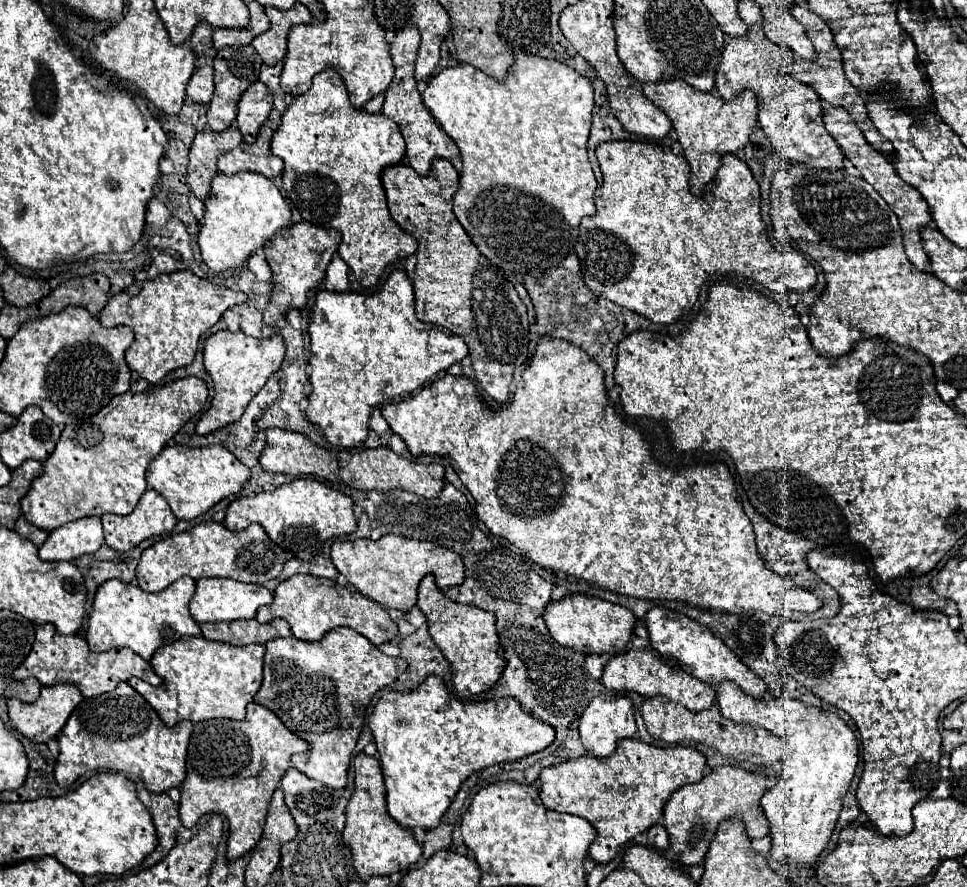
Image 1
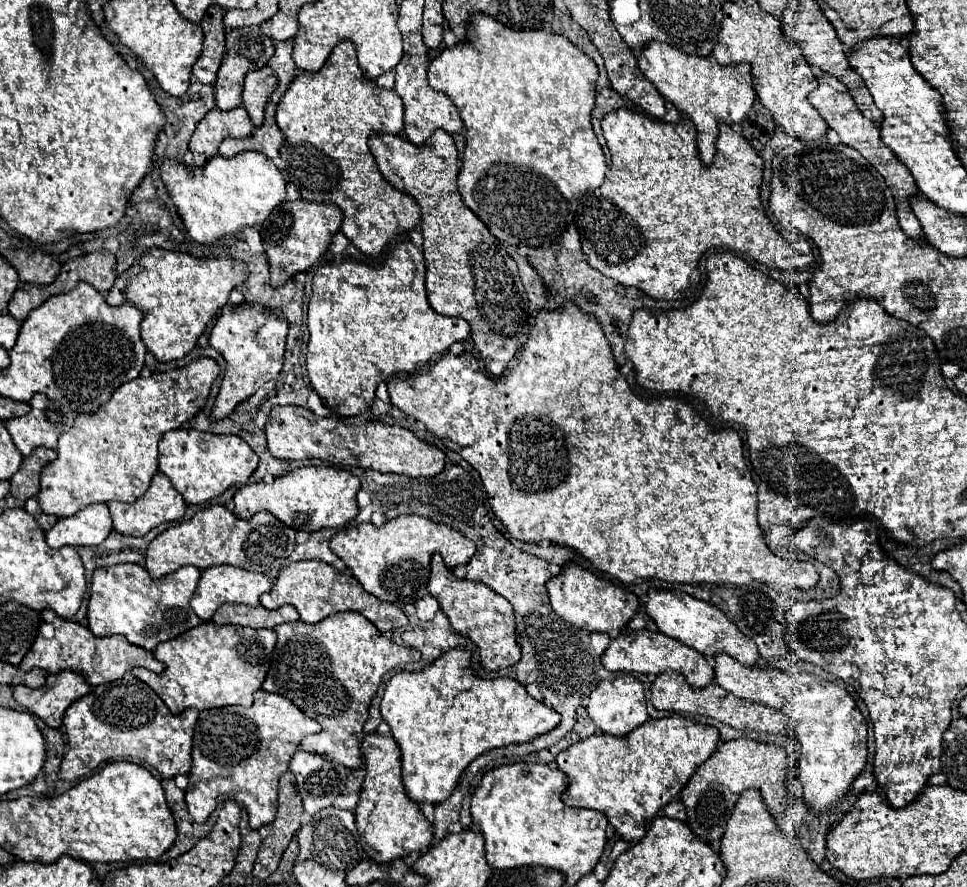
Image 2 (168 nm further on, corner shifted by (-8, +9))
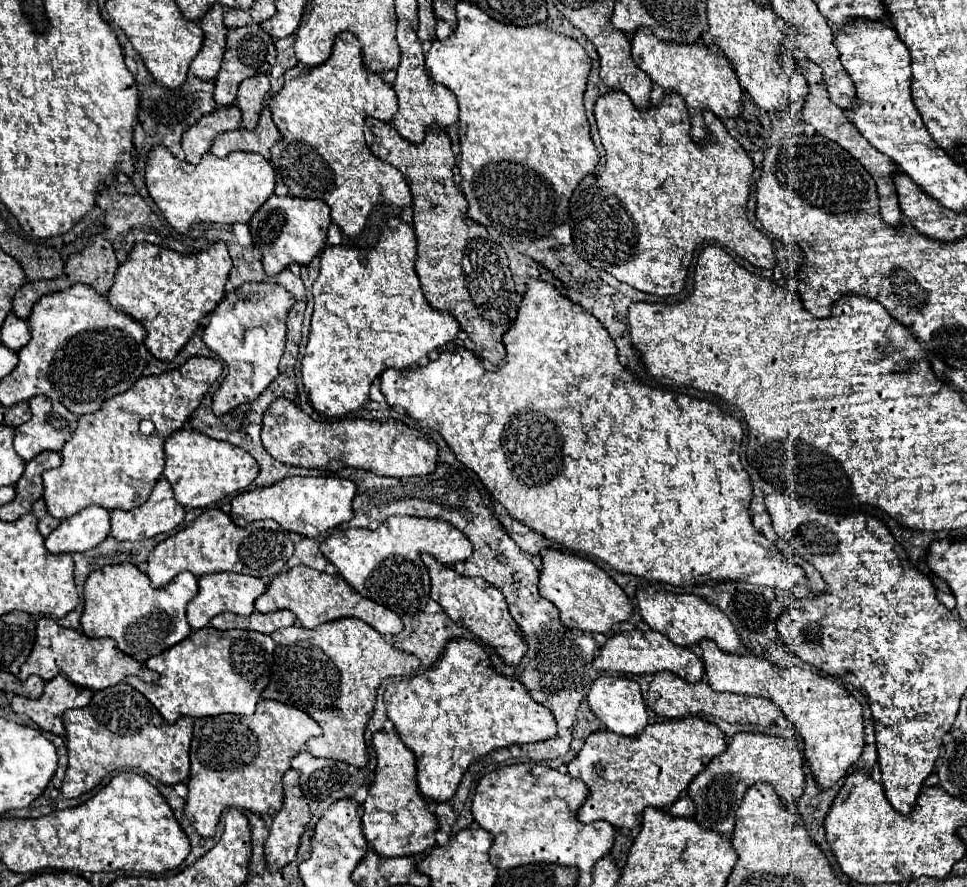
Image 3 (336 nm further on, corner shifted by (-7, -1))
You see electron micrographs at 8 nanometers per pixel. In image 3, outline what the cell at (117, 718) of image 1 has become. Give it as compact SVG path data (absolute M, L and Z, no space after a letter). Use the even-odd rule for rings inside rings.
M118 683L96 691L92 701L82 709L64 713L68 739L68 771L62 783L64 797L80 797L92 791L106 775L118 769L140 769L160 783L184 783L190 775L190 741L192 717L180 717L176 723L166 723L154 705L128 683Z

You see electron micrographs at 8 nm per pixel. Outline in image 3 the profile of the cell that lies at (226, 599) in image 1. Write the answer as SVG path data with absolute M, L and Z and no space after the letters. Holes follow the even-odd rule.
M210 573L198 579L198 595L188 603L186 617L192 629L202 629L210 623L212 617L218 613L236 613L236 615L250 615L254 611L254 601L266 591L264 581L258 577L248 577L240 573Z

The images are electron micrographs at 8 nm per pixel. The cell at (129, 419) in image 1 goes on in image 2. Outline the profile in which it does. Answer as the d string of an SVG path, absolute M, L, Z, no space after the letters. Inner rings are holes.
M195 359L187 367L154 373L147 378L139 376L135 381L123 383L97 413L81 413L75 419L75 425L59 437L57 459L43 467L41 489L37 495L43 513L55 517L71 517L93 503L109 503L113 499L135 503L149 489L151 479L157 473L157 443L167 431L179 429L205 407L217 375L219 367L213 359Z

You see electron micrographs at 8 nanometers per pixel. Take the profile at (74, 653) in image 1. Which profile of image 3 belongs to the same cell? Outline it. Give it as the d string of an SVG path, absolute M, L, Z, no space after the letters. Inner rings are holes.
M42 617L40 621L37 621L34 649L30 653L30 659L22 665L18 679L28 679L30 675L40 675L44 681L50 681L56 675L62 675L62 677L74 681L74 685L80 685L80 687L86 687L92 691L116 685L130 675L134 675L142 681L158 681L156 671L150 671L144 663L138 663L130 655L122 653L118 649L118 645L114 643L114 639L108 639L108 637L92 639L80 631L60 627L50 617Z

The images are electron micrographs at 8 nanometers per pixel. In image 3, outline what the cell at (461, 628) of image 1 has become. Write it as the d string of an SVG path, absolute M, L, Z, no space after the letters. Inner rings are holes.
M424 553L422 561L428 567L428 573L432 579L430 597L440 603L440 607L454 619L454 623L462 623L462 627L468 627L482 641L492 645L508 665L518 665L520 659L526 655L528 643L524 641L520 627L516 625L516 621L512 619L512 615L508 611L508 603L506 603L502 591L498 591L496 587L492 587L488 581L484 581L480 577L458 575L450 565L438 563L430 553Z

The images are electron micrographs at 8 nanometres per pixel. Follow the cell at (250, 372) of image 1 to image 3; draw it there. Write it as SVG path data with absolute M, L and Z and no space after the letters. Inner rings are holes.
M252 281L252 283L244 283L232 293L226 293L226 297L218 303L218 307L208 315L208 325L204 327L202 341L214 353L218 353L228 365L228 375L224 377L212 403L212 411L216 415L224 415L242 403L250 403L258 399L258 395L278 377L278 361L284 355L284 345L286 345L286 317L292 305L294 305L292 293L288 293L278 283L254 283Z

